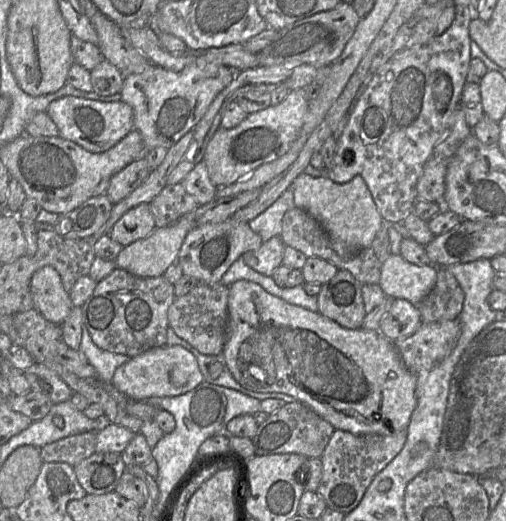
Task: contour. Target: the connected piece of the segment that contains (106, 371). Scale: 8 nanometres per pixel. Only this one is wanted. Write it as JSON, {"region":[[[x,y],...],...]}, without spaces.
{"region":[[[84,323],[79,350],[89,364],[95,368],[98,379],[104,382],[111,383],[116,369],[131,360],[129,356],[111,353],[96,346]]]}

